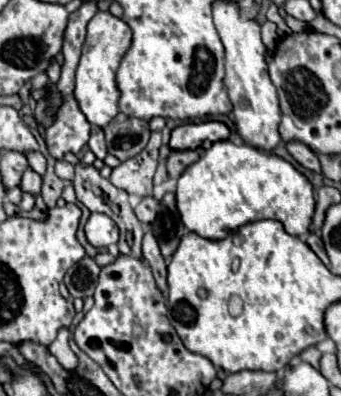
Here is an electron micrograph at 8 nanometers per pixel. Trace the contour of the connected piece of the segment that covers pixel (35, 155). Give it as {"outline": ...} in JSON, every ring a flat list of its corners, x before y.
{"outline":[[36,150,24,152,24,156,30,160,30,162,28,162,30,168,32,168,34,172,38,172,40,176,44,176,44,172,46,172,46,158,44,158,40,152,36,152]]}

